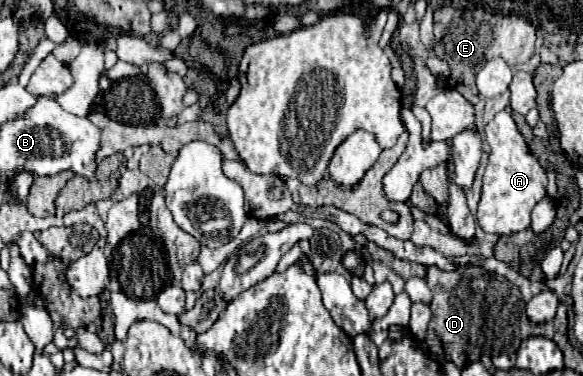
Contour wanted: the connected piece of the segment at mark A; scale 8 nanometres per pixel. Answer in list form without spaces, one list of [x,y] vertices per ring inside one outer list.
[[[499,111],[485,125],[485,139],[491,147],[491,155],[483,175],[483,193],[477,211],[479,227],[485,233],[497,233],[497,235],[511,235],[523,231],[531,225],[531,209],[535,207],[537,201],[541,201],[547,195],[545,169],[531,155],[509,111]]]

